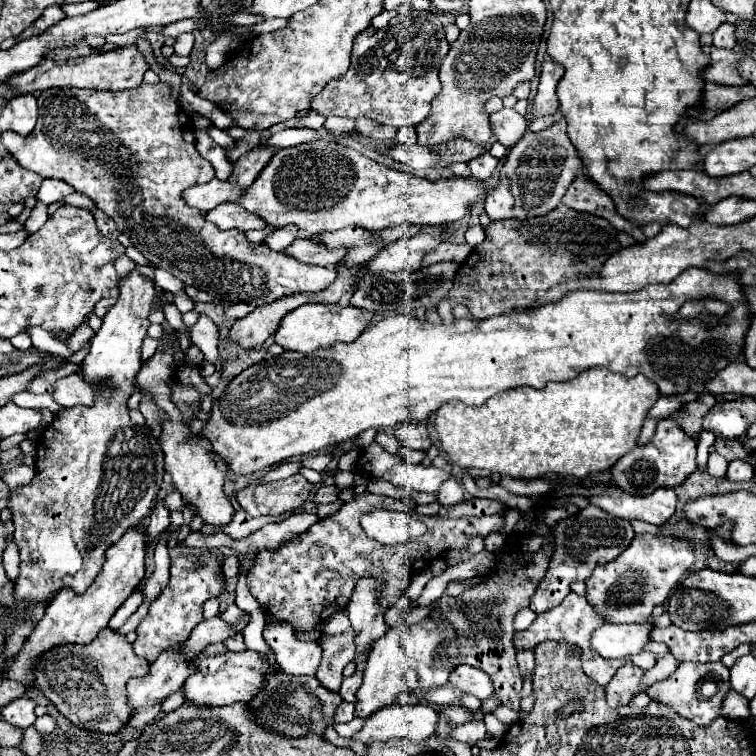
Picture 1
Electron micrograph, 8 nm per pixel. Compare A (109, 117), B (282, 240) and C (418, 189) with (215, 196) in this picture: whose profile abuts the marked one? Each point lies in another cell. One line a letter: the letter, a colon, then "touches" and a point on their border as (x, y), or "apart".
A: touches (189, 188)
B: apart
C: touches (242, 195)

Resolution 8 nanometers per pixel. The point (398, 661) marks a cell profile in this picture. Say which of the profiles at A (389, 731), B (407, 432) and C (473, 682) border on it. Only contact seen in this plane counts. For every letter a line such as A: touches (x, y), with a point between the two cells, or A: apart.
A: touches (381, 709)
B: apart
C: touches (452, 671)

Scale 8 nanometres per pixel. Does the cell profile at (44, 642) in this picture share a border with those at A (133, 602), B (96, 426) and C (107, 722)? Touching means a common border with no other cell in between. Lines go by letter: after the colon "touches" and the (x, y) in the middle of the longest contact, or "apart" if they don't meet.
A: touches (120, 606)
B: touches (98, 571)
C: touches (61, 646)

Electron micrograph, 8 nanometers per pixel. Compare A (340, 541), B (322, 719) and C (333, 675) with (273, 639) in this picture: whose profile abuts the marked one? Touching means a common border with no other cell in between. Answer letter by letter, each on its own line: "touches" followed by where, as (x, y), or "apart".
A: touches (281, 621)
B: touches (295, 674)
C: touches (320, 657)

